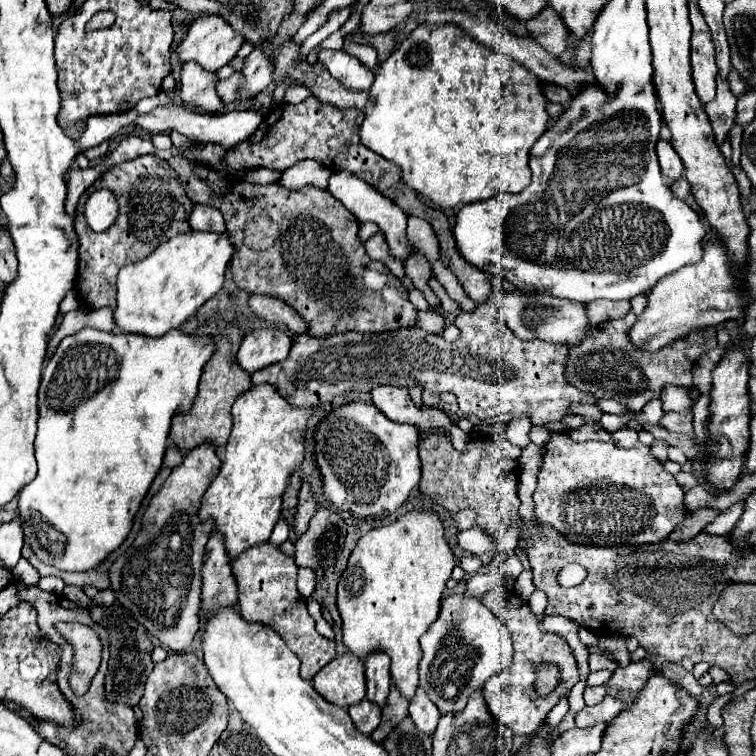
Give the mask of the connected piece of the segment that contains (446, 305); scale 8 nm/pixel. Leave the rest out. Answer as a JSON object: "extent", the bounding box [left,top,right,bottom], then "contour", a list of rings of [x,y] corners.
{"extent":[430,279,460,315],"contour":[[[430,279],[430,287],[432,287],[432,291],[436,293],[436,297],[440,299],[440,303],[442,303],[442,311],[444,311],[446,315],[458,315],[458,313],[460,313],[458,303],[452,301],[452,299],[448,297],[448,293],[444,291],[444,287],[442,287],[436,279]]]}

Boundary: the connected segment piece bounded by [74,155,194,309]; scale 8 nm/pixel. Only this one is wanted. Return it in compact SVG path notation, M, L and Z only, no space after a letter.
M142 155L132 161L126 161L110 169L110 173L106 173L98 181L100 187L114 191L120 205L120 215L110 229L106 229L104 233L96 233L88 229L82 207L82 221L74 223L76 231L84 231L84 235L78 235L80 267L76 277L76 291L78 297L84 299L92 309L100 309L100 307L114 309L116 275L120 267L144 259L164 241L180 233L188 233L190 231L188 219L194 207L178 183L176 171L168 165L168 161L160 159L158 155Z

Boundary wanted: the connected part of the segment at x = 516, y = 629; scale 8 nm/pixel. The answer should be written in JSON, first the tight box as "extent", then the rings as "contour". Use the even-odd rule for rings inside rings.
{"extent":[482,589,580,737],"contour":[[[492,589],[482,595],[482,603],[508,627],[514,639],[514,663],[510,669],[500,671],[500,675],[494,675],[486,687],[484,687],[484,699],[488,703],[488,709],[492,715],[504,725],[514,731],[514,735],[526,735],[532,737],[536,731],[546,723],[546,715],[550,709],[562,699],[568,697],[570,689],[580,681],[578,673],[578,663],[576,657],[568,645],[568,641],[552,631],[544,631],[540,627],[540,617],[536,617],[530,607],[512,591],[502,591],[502,589]],[[542,661],[554,661],[560,665],[562,673],[562,683],[556,687],[556,691],[548,697],[538,697],[534,693],[534,669]]]}

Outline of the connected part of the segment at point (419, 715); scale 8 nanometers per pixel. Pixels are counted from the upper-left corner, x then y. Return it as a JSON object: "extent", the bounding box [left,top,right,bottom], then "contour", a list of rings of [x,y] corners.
{"extent":[410,691,440,737],"contour":[[[416,691],[410,701],[410,717],[422,733],[432,737],[440,719],[440,711],[436,711],[436,705],[428,699],[428,695],[424,695],[424,691]]]}

